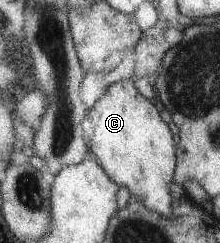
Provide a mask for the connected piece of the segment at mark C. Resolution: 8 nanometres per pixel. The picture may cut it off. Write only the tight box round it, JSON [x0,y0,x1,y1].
[86,78,174,217]

